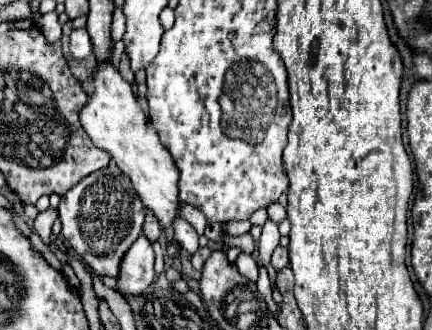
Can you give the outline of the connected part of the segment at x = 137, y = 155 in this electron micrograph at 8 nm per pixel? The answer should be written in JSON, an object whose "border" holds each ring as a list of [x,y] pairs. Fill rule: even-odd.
{"border":[[[110,62],[98,64],[98,70],[94,74],[94,88],[96,90],[90,96],[90,102],[84,106],[80,114],[82,126],[88,132],[94,146],[106,150],[116,160],[118,168],[132,180],[132,186],[142,198],[144,208],[158,218],[158,224],[166,234],[168,256],[176,258],[182,246],[174,238],[172,230],[172,222],[180,216],[180,198],[178,198],[180,172],[174,164],[174,158],[158,140],[158,134],[154,132],[150,120],[140,108],[132,92],[132,86],[118,74],[118,70]]]}

